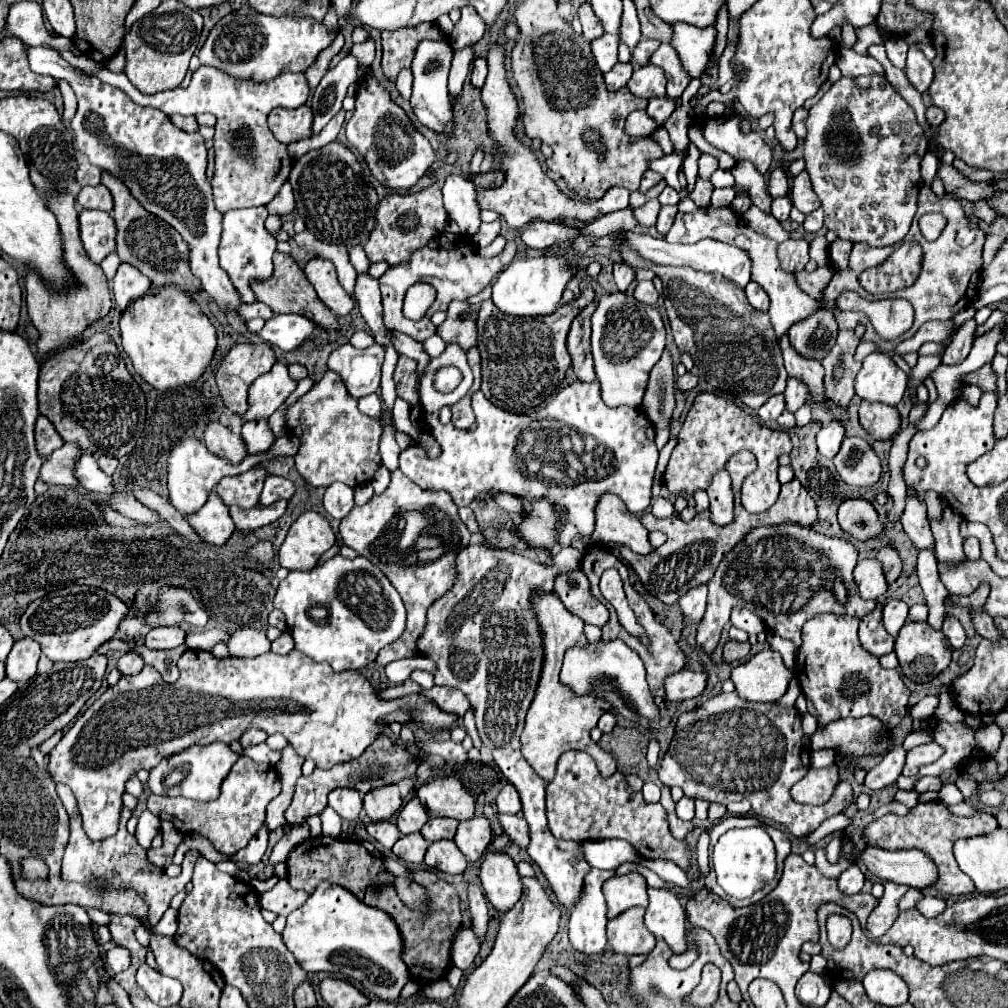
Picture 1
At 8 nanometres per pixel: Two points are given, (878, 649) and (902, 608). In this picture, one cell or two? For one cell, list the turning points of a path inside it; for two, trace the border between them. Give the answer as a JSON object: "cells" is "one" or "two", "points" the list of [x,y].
{"cells":"two","points":[[884,602],[885,606],[883,608],[883,624],[885,625],[887,632],[889,632],[891,636],[896,637]]}

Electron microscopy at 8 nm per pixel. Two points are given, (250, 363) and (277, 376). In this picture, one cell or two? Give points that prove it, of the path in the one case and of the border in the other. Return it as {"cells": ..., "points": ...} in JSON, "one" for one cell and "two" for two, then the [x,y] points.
{"cells":"two","points":[[243,418],[250,408],[249,388],[259,376],[269,372],[276,362]]}

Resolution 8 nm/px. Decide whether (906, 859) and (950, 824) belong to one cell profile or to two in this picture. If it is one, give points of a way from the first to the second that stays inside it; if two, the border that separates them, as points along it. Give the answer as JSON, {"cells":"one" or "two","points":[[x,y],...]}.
{"cells":"two","points":[[868,847],[884,848],[885,850],[921,849],[938,864],[940,879],[938,879],[935,887]]}

